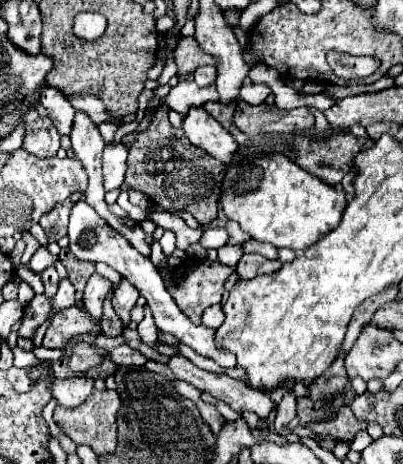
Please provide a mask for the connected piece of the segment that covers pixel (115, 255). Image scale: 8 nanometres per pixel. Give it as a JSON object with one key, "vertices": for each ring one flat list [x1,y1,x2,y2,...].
{"vertices":[[84,200,76,202,70,214,70,224,68,224,68,238,70,238,70,250,78,260,88,260,88,262,106,262,108,266,112,266,114,270,118,270,124,278,128,278,138,290,140,294,148,300,148,306,152,310,154,322,160,330,172,334,174,338,178,338,182,344,188,344,190,348,194,348,196,352,200,352,202,356,208,356,212,360,216,360,220,366,224,368,232,368,236,364,236,356,230,352,222,352,216,350,214,346,214,330,206,328,206,326,194,326,188,316,184,316,184,312,176,306,176,302,172,300,170,292,166,290,158,270,154,268,154,264,150,262,150,258,142,256,134,246,128,244,128,240,116,232,114,228,108,226,108,222,98,216,92,206,88,206]]}

